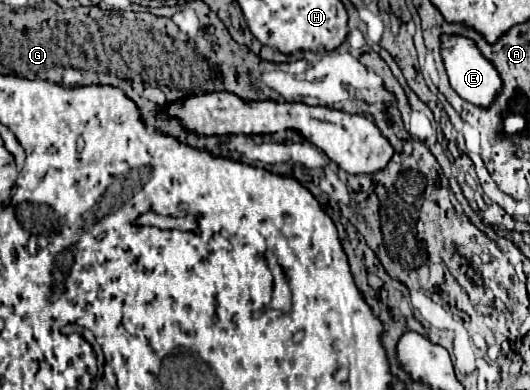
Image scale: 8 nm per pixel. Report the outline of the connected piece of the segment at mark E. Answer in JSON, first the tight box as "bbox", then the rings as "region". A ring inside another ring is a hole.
{"bbox":[443,36,501,106],"region":[[[443,36],[443,62],[445,62],[445,68],[447,68],[447,76],[449,76],[449,82],[451,82],[451,88],[467,102],[471,104],[477,104],[477,106],[491,106],[491,100],[493,96],[501,90],[501,78],[497,74],[497,70],[493,68],[493,64],[489,60],[483,58],[483,54],[479,52],[479,48],[467,40],[467,38],[449,38],[449,36]]]}

